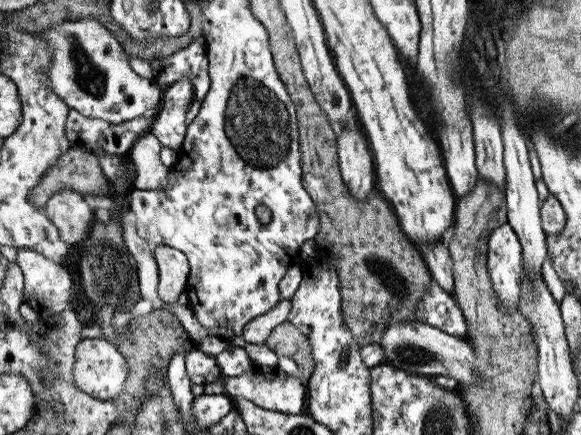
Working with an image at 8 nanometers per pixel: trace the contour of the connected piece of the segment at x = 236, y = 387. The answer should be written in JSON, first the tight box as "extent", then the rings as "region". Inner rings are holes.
{"extent":[220,363,308,415],"region":[[[252,363],[242,375],[238,377],[222,377],[220,379],[222,387],[224,387],[224,395],[228,395],[230,399],[250,399],[252,403],[260,405],[260,409],[268,409],[268,411],[276,411],[276,413],[284,413],[284,415],[308,415],[308,385],[300,379],[300,377],[288,377],[284,371],[278,369],[278,365],[256,365]]]}

